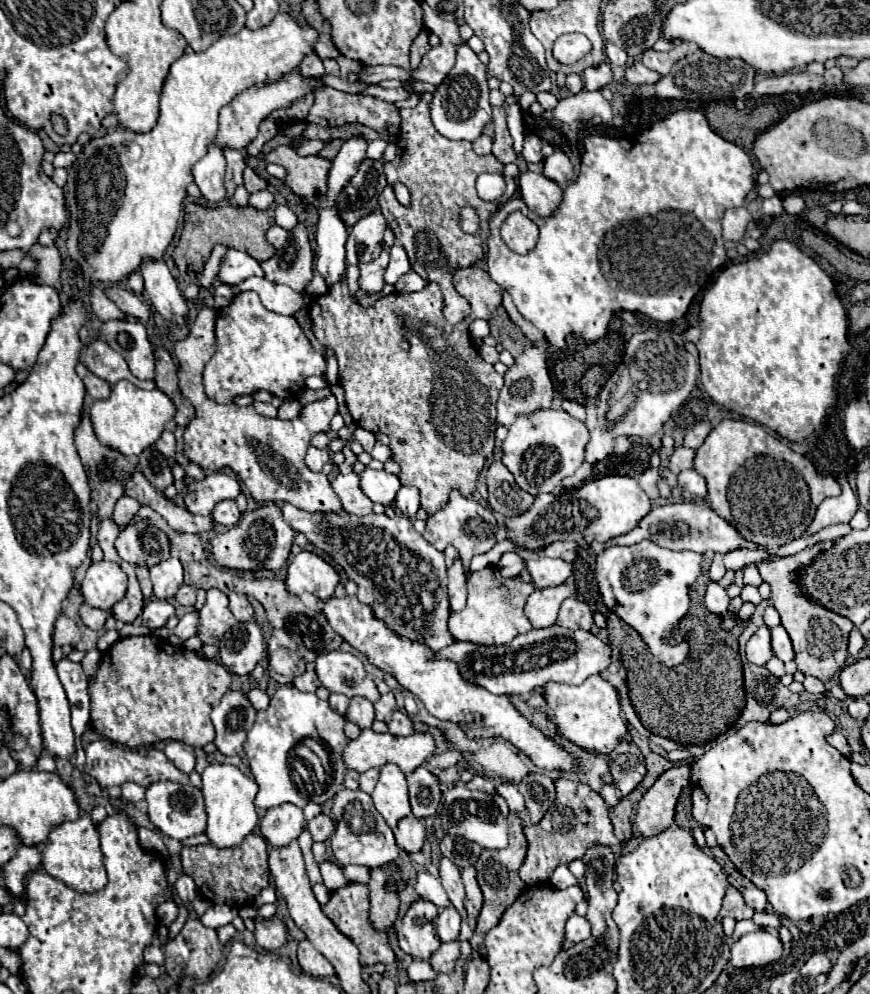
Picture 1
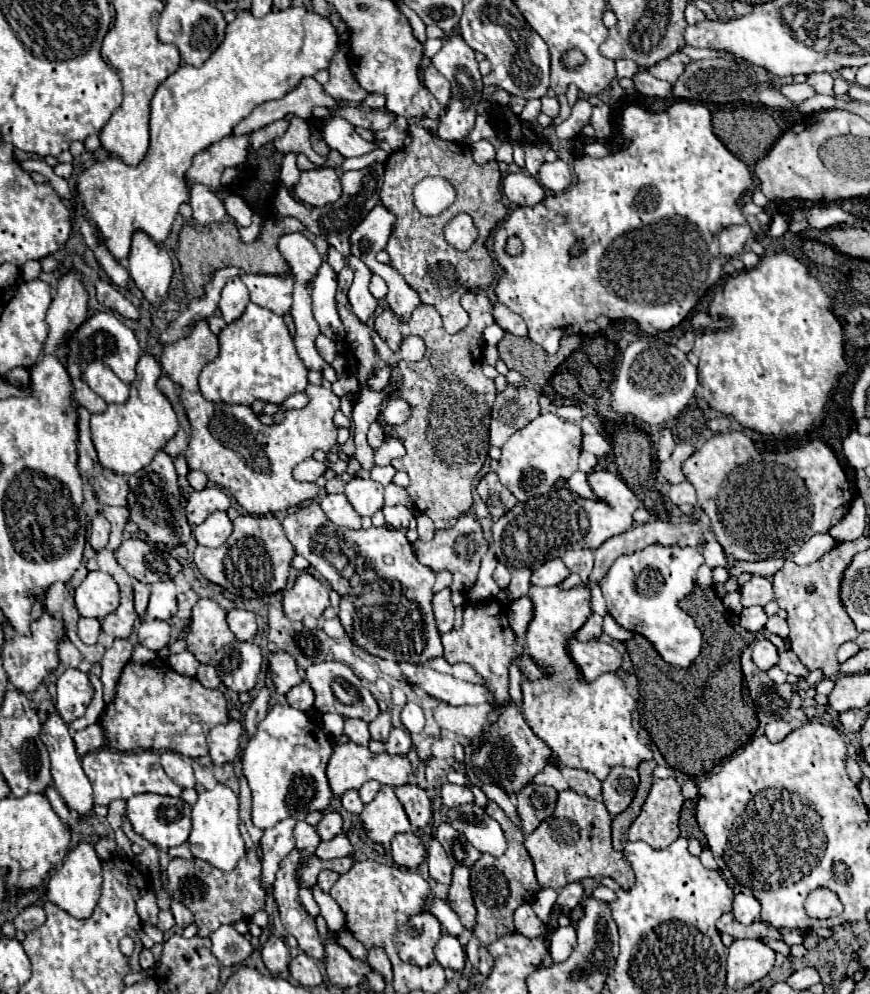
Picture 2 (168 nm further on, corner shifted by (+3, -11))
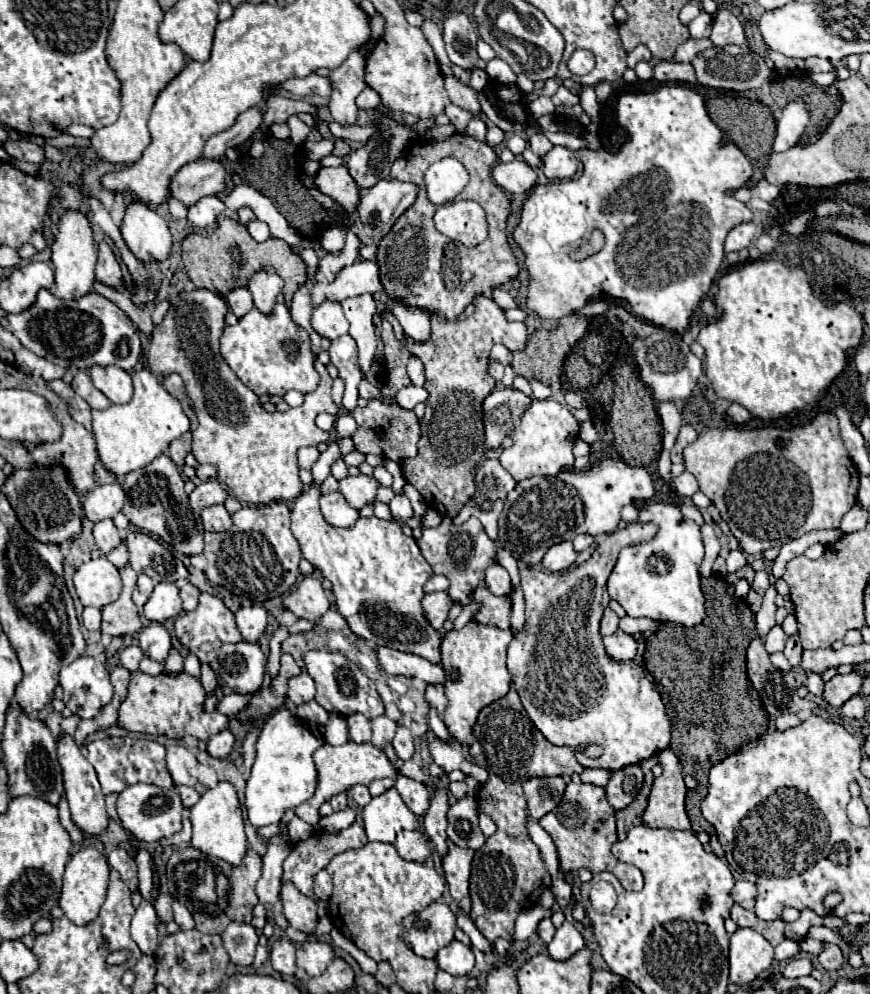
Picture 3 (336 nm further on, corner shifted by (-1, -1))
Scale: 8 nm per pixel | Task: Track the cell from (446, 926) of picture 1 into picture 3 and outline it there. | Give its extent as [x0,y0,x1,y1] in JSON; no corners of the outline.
[436,940,474,976]

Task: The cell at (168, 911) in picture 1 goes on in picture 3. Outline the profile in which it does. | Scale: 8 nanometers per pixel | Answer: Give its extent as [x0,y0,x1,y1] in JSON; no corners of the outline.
[154,894,172,922]

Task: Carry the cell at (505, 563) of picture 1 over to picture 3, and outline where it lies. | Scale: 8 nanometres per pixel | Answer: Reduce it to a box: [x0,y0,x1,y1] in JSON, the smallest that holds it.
[486,564,510,596]

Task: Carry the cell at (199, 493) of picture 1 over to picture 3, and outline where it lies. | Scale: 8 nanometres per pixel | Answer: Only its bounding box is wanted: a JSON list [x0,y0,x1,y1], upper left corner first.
[190,480,228,512]

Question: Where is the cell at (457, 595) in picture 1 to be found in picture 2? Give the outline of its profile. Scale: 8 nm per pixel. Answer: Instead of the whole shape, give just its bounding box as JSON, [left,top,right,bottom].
[432,588,454,634]

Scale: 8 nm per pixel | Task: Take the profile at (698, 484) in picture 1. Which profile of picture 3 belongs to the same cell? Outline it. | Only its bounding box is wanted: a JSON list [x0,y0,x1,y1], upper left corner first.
[674,472,698,498]

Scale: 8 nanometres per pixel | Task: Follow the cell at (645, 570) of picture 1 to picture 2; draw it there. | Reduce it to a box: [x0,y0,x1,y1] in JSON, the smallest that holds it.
[600,544,702,668]

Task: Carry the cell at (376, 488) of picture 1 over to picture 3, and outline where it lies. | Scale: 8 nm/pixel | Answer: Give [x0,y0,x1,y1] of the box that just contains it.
[340,476,378,510]

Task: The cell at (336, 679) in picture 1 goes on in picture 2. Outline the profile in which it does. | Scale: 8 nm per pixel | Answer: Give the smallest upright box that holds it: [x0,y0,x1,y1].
[306,662,378,722]

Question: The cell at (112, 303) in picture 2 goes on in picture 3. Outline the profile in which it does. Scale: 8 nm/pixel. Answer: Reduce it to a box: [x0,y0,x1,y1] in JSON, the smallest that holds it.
[96,242,122,290]

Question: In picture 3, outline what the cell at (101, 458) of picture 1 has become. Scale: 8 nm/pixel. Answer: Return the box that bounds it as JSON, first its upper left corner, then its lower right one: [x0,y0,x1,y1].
[94,518,122,554]

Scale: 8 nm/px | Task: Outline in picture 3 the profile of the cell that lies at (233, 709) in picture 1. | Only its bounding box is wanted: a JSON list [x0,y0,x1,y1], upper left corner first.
[206,730,234,758]

